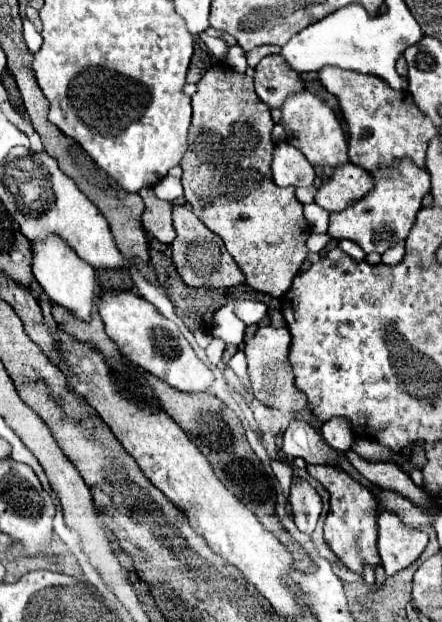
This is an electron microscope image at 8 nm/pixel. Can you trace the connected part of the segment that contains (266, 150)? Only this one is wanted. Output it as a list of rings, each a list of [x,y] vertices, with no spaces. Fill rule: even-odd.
[[[214,65],[210,67],[204,77],[200,79],[198,83],[198,91],[192,95],[192,125],[190,125],[190,133],[188,133],[188,151],[186,155],[182,157],[180,161],[180,167],[184,171],[182,175],[182,185],[184,185],[184,197],[186,201],[190,203],[194,215],[210,229],[214,231],[216,235],[222,237],[228,253],[234,257],[234,261],[238,263],[238,267],[242,269],[242,273],[246,275],[246,283],[256,289],[256,291],[262,291],[262,293],[268,293],[272,297],[282,297],[290,285],[292,285],[292,279],[296,277],[296,273],[300,271],[300,265],[306,261],[306,255],[308,255],[308,247],[306,247],[306,239],[310,235],[310,225],[308,221],[304,219],[302,215],[302,203],[294,197],[294,187],[276,187],[274,181],[272,181],[272,175],[270,175],[270,159],[272,159],[272,151],[274,151],[274,143],[270,139],[270,131],[274,127],[274,121],[270,117],[270,107],[264,105],[264,101],[260,101],[260,97],[256,97],[256,91],[254,91],[254,83],[252,79],[246,75],[246,73],[238,73],[234,71],[232,67],[226,67],[226,65]]]

